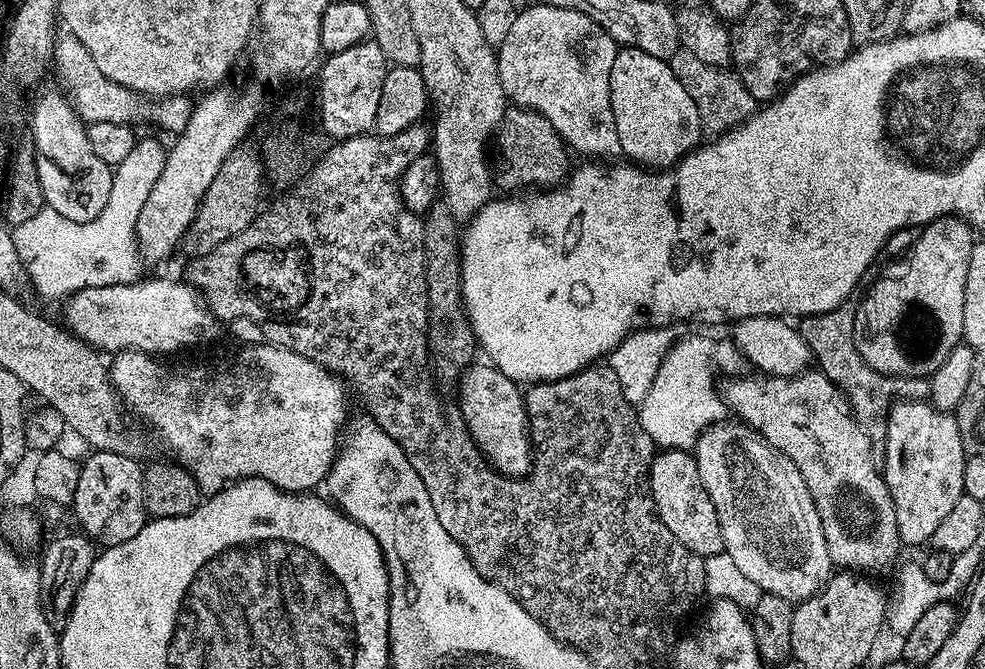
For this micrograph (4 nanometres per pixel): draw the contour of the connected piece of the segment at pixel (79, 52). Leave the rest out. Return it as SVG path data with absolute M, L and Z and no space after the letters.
M64 34L55 41L54 49L54 68L60 71L60 76L64 79L62 85L68 100L72 103L72 108L80 115L85 125L94 122L122 122L123 124L132 124L132 100L134 94L128 88L118 86L118 82L110 82L94 66L94 58L86 50L86 46L78 41L71 34Z

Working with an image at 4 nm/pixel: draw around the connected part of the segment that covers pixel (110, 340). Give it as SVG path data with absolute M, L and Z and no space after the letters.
M146 278L135 284L75 292L65 303L68 304L64 308L67 327L85 344L109 354L129 350L168 354L164 352L180 352L195 344L208 344L219 334L221 325L204 303L204 297L191 284L180 280Z

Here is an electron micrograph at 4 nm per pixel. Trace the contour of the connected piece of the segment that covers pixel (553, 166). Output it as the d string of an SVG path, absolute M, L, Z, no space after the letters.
M509 107L504 114L499 140L504 151L504 164L508 167L504 172L504 184L508 190L547 190L563 184L569 175L569 149L558 130L554 130L550 121L533 108Z

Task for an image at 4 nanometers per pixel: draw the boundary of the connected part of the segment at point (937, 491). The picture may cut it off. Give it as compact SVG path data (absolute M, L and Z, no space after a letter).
M901 400L888 415L886 466L882 475L894 502L901 545L925 544L946 519L954 502L964 495L962 470L966 453L958 422L951 412L940 412L931 403Z

